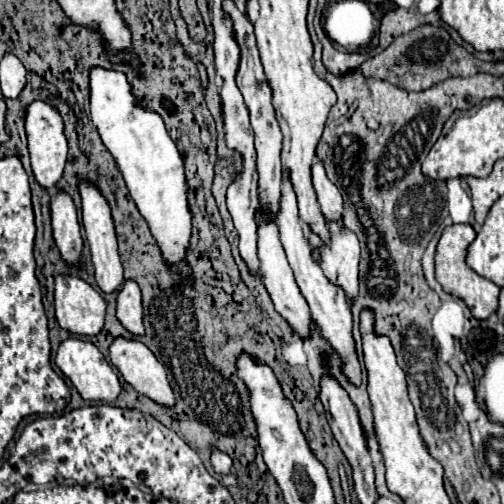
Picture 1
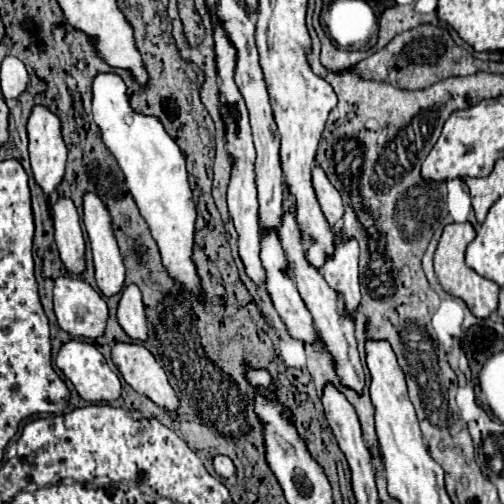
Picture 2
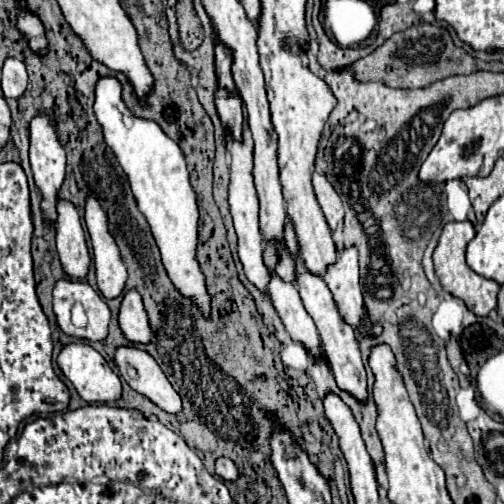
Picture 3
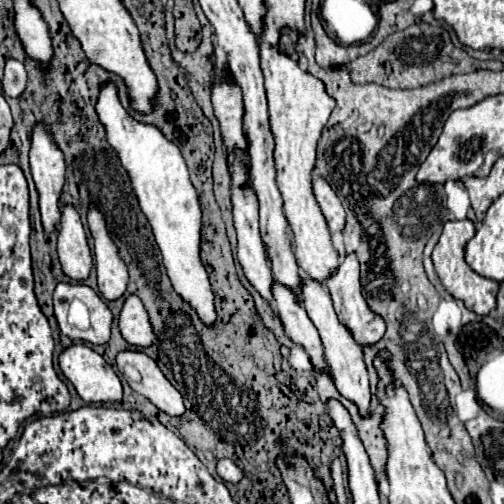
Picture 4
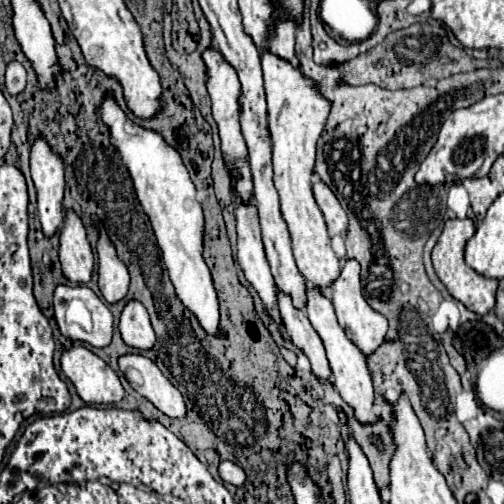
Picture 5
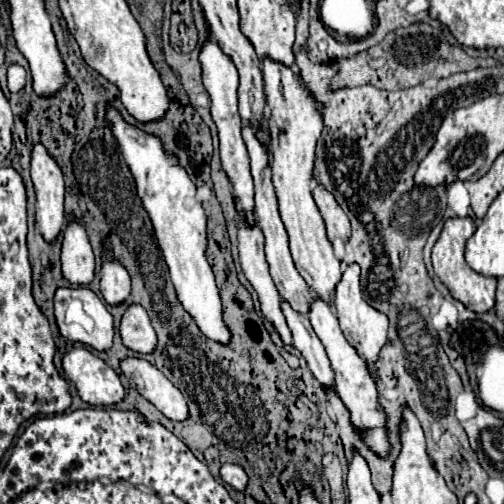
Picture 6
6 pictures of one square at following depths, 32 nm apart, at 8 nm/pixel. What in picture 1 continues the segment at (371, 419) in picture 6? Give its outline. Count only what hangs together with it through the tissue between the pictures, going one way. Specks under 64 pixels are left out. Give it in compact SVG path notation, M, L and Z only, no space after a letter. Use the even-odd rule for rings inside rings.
M284 174L284 188L282 188L282 200L280 200L280 212L278 212L278 228L280 228L280 242L286 250L290 268L294 272L296 284L304 296L304 300L310 306L312 312L312 320L316 322L316 326L320 328L322 336L328 340L328 344L334 348L334 352L340 356L342 360L342 374L348 378L350 384L360 386L362 384L362 366L356 354L356 346L354 346L354 338L352 338L352 314L346 302L344 292L340 292L340 288L336 288L334 284L328 284L326 276L322 274L320 266L312 260L310 256L310 244L302 232L302 224L298 220L298 208L296 208L296 196L292 192L292 186L288 184L288 178Z

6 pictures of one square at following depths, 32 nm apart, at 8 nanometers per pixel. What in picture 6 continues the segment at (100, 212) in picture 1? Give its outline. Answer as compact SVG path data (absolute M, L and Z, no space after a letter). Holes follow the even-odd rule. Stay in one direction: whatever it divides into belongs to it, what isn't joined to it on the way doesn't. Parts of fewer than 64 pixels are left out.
M108 254L102 264L102 278L100 278L100 292L104 300L110 306L118 306L128 300L132 288L130 288L130 276L122 264L116 264Z

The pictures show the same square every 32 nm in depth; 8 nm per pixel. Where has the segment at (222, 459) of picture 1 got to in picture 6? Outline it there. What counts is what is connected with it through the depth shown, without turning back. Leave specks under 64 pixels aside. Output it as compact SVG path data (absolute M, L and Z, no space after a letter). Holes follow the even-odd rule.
M224 464L222 468L220 468L220 476L222 476L222 480L226 482L226 484L230 484L234 490L238 490L238 492L244 492L246 490L246 486L248 486L248 476L246 476L246 472L240 468L240 466L236 466L236 464Z

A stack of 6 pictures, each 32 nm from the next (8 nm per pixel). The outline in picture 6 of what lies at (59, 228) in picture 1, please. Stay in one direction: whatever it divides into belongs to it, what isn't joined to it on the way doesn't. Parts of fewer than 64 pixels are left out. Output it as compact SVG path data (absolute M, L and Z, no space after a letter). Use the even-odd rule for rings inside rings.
M72 222L62 240L62 274L74 286L88 286L94 280L94 254L84 228Z

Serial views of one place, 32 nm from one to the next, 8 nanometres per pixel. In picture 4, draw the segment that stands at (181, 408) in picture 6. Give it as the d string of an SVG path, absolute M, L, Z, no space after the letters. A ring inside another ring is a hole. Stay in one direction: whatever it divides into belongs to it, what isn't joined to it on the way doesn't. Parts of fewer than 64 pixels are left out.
M120 352L116 356L116 366L130 388L146 396L158 410L166 412L168 416L184 414L186 408L180 392L168 382L152 358L142 352Z

